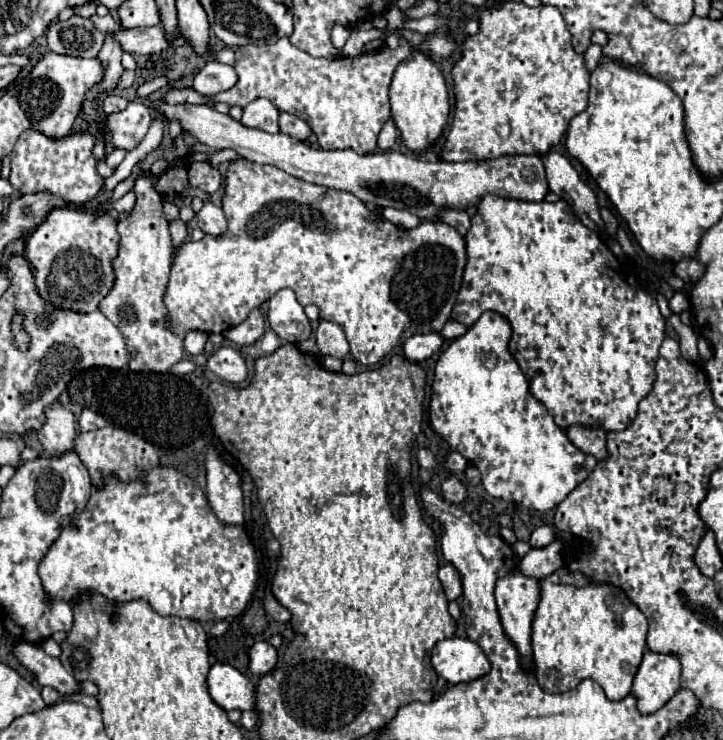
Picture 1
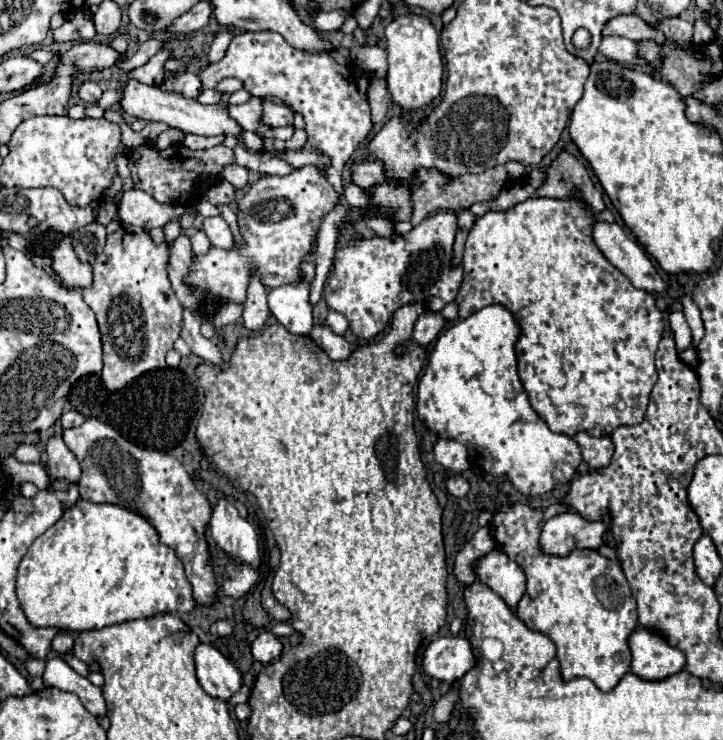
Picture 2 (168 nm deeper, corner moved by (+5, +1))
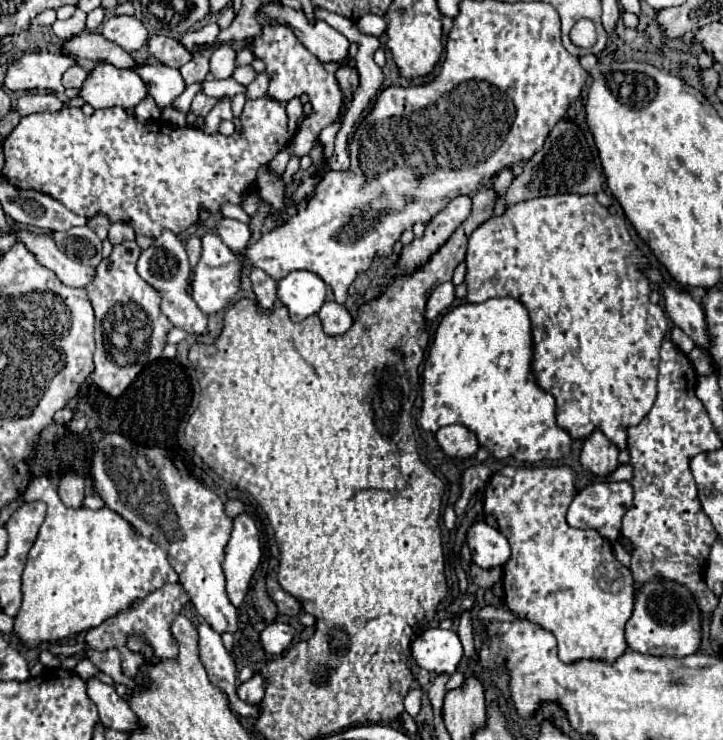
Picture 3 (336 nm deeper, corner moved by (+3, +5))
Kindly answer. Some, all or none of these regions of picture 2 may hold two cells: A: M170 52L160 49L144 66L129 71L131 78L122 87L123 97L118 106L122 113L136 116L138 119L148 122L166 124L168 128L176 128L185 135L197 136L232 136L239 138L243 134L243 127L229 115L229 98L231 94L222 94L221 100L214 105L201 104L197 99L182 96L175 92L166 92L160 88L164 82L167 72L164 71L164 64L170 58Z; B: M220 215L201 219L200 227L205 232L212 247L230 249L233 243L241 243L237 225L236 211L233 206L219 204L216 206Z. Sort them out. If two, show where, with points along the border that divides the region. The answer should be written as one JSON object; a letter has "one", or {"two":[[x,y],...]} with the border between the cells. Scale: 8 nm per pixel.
{"A":{"two":[[131,79],[134,78],[148,85],[159,86]]},"B":{"two":[[221,215],[228,228],[235,241]]}}

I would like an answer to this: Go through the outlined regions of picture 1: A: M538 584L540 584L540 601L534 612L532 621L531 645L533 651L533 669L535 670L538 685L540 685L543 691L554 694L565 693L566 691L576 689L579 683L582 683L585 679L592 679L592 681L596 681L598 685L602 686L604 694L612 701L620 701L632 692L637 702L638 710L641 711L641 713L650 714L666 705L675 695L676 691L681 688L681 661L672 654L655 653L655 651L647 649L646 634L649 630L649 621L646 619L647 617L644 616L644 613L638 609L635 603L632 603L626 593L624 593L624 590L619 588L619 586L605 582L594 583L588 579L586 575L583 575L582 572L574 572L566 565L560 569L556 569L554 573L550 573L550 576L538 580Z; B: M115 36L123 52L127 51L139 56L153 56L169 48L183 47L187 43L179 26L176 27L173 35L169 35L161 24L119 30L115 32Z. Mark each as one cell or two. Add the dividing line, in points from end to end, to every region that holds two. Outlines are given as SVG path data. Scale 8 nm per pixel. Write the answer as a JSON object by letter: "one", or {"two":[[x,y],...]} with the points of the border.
{"A":{"two":[[646,647],[637,671],[633,676],[632,691]]},"B":"one"}

